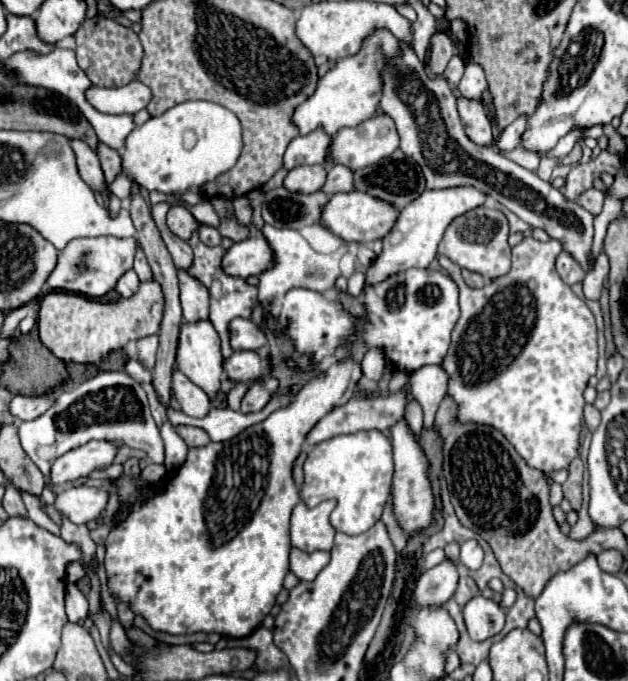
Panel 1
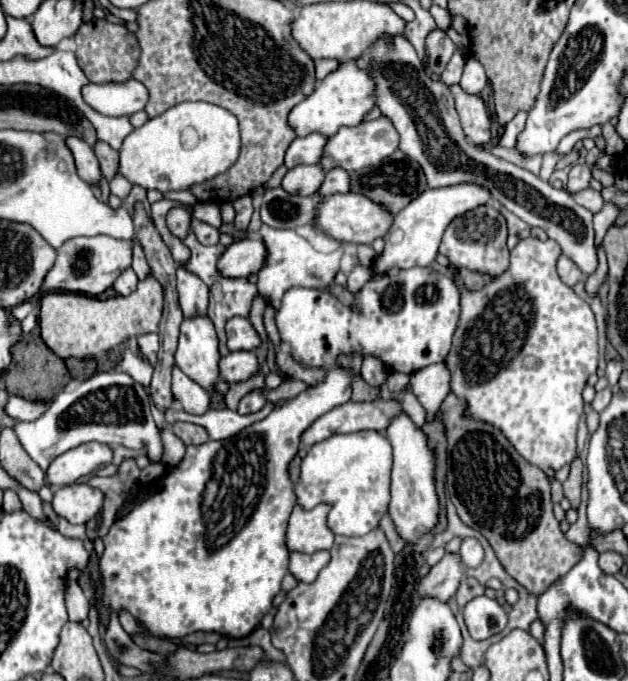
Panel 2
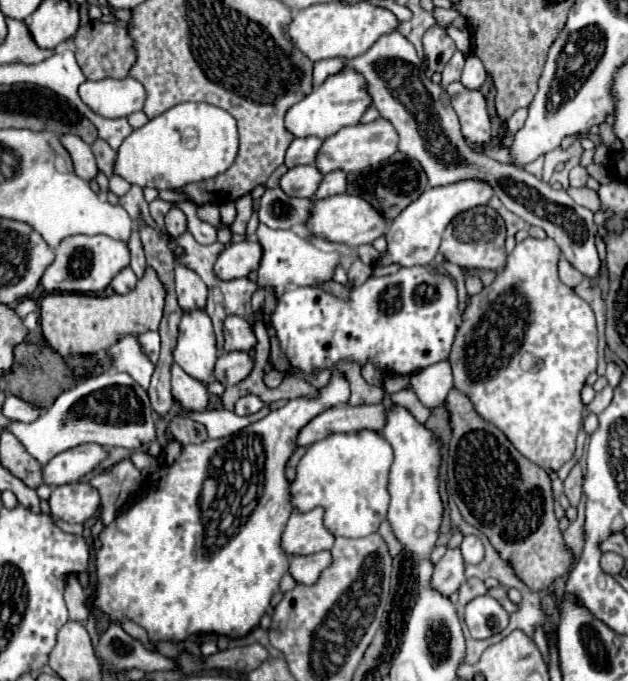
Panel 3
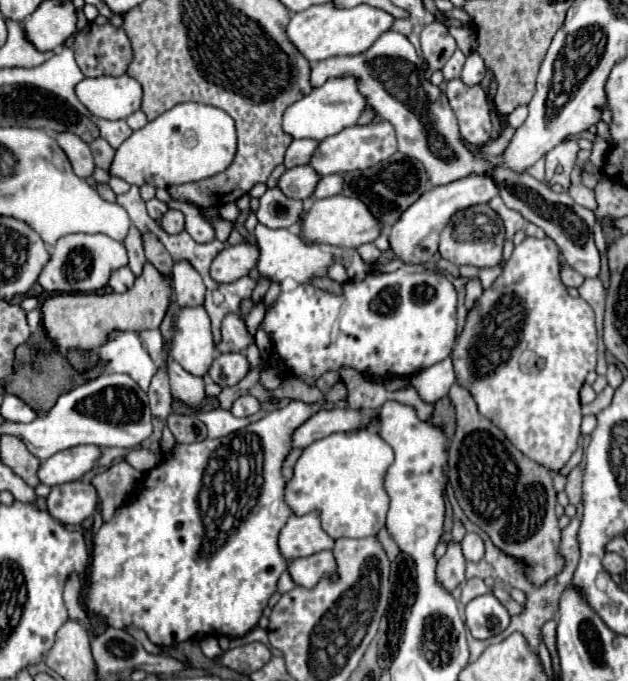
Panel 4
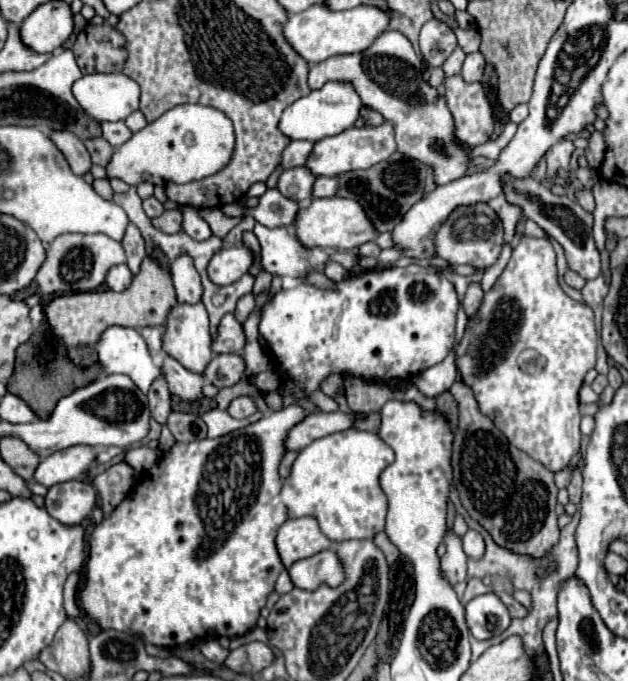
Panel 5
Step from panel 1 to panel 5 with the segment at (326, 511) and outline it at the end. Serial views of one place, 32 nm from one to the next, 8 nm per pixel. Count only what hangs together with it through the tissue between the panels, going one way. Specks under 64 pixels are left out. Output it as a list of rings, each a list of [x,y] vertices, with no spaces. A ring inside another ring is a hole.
[[[288,518],[278,530],[276,546],[284,566],[288,568],[300,558],[308,558],[332,546],[332,542],[322,534],[316,518]]]

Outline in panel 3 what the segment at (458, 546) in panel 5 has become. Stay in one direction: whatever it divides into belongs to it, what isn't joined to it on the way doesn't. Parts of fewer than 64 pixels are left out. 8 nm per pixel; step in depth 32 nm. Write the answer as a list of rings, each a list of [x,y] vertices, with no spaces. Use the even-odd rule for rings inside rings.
[[[446,550],[442,560],[434,566],[430,588],[442,596],[452,596],[464,582],[464,560],[458,550]]]

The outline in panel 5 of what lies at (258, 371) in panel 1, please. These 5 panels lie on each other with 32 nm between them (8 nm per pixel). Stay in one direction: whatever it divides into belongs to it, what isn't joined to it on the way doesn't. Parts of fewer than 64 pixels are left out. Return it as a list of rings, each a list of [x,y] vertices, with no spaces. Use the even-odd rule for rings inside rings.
[[[218,354],[204,370],[204,378],[218,388],[226,388],[234,386],[244,376],[244,370],[246,362],[240,354]]]

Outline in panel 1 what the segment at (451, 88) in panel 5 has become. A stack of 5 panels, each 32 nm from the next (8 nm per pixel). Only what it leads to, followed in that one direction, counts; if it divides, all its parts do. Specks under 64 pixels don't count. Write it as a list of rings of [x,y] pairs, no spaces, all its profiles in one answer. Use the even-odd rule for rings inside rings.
[[[454,90],[454,94],[458,98],[458,112],[460,112],[460,118],[466,128],[468,138],[476,144],[490,146],[494,142],[492,124],[490,124],[490,118],[486,116],[482,102],[480,100],[464,100],[460,96],[460,92],[456,92],[456,90]]]

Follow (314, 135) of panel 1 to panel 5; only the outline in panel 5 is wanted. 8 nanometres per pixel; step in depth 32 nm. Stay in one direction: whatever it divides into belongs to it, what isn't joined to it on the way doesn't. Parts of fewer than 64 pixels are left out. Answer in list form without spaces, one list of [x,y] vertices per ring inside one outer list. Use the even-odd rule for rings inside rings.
[[[292,140],[282,154],[282,168],[288,170],[288,168],[294,168],[294,166],[304,166],[312,148],[314,148],[314,142]]]

